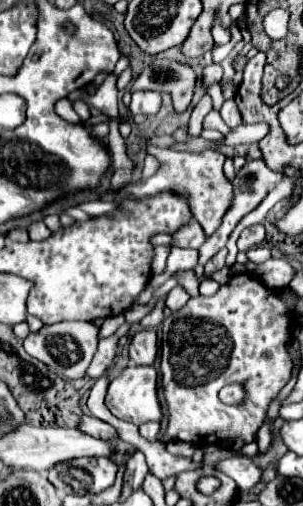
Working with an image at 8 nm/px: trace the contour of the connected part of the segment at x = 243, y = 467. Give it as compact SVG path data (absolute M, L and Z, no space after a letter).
M232 456L232 458L224 458L224 460L218 460L214 464L214 468L226 476L230 476L240 490L248 490L252 488L254 484L258 484L260 476L262 476L262 470L256 468L256 464L252 462L252 458L246 458L246 456Z

